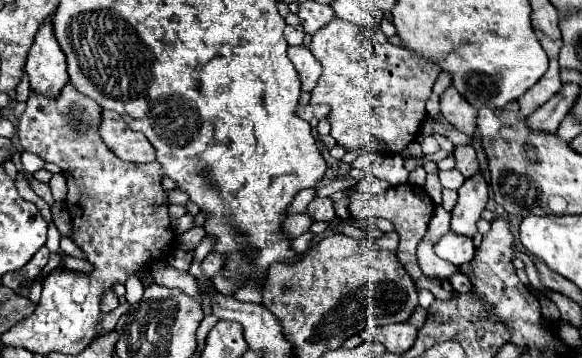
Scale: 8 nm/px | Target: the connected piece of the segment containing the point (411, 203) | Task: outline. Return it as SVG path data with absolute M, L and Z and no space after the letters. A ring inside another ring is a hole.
M405 183L405 185L395 185L395 187L389 187L387 193L383 195L377 195L377 197L371 197L371 195L363 195L363 193L353 193L351 195L351 203L349 203L349 211L351 211L351 217L355 219L371 219L371 217L383 217L383 219L389 219L393 225L395 225L395 231L399 233L401 241L399 241L399 251L397 251L397 257L399 261L405 265L407 273L411 275L411 279L415 281L415 285L419 289L427 289L435 295L435 299L453 299L453 287L441 287L439 279L429 279L419 263L417 263L417 245L419 241L423 239L425 231L427 231L427 225L429 225L429 219L433 215L433 201L431 197L427 197L425 189L423 189L423 201L421 201L421 189L417 185L411 185L411 183Z

